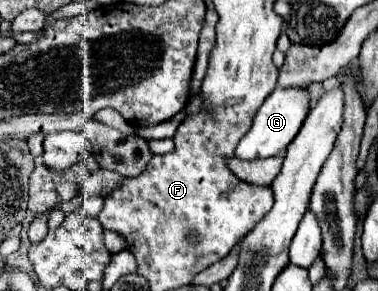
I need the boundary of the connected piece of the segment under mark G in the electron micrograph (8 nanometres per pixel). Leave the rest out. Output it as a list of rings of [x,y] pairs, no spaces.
[[[276,87],[266,97],[262,107],[256,111],[250,131],[240,139],[240,143],[236,147],[236,157],[252,161],[252,159],[266,159],[266,157],[274,157],[274,155],[282,153],[288,147],[288,143],[296,137],[298,129],[302,127],[302,123],[308,115],[308,109],[310,109],[308,87]]]

